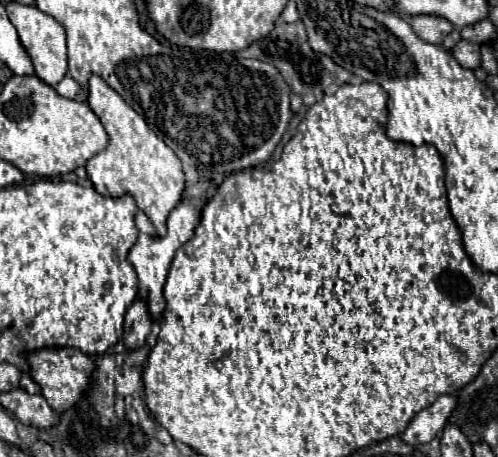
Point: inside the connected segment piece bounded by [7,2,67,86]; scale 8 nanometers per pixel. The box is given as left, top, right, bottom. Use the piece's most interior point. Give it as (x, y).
(43, 37)

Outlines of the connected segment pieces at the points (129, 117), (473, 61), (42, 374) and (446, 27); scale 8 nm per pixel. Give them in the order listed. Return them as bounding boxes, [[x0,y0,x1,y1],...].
[[87,76,185,236],[451,40,481,70],[27,348,95,412],[411,16,453,44]]

